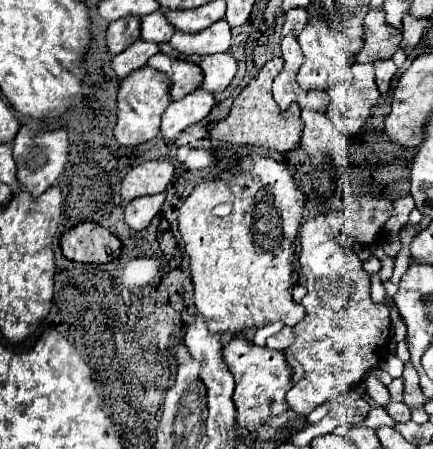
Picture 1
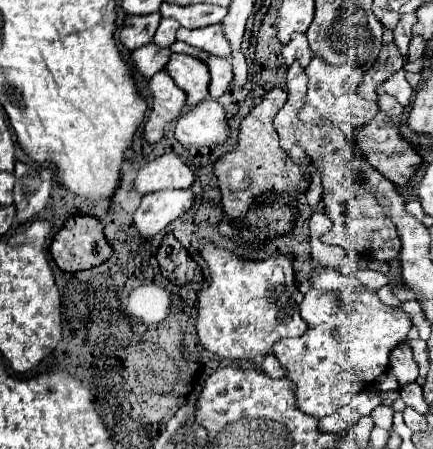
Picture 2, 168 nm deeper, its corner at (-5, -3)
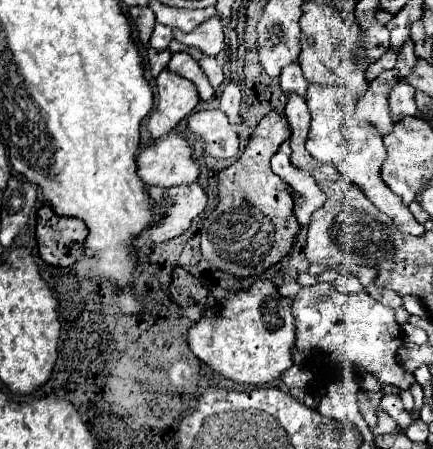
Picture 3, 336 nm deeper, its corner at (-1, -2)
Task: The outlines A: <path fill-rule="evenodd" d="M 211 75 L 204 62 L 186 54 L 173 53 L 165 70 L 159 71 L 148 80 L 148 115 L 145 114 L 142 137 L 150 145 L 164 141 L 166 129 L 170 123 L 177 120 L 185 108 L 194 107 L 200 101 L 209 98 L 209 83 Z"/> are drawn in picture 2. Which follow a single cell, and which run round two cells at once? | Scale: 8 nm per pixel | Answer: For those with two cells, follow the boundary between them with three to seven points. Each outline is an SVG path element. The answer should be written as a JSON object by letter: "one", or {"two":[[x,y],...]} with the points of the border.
{"A":{"two":[[165,70],[186,95],[184,102],[186,106]]}}

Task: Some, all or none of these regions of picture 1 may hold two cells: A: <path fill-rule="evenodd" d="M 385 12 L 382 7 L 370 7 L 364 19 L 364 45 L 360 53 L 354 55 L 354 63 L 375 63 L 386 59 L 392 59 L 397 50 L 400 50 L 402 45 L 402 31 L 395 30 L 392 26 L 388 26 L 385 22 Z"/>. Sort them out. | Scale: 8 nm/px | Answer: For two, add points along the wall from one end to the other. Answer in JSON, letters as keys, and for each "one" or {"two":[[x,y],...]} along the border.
{"A":"one"}

